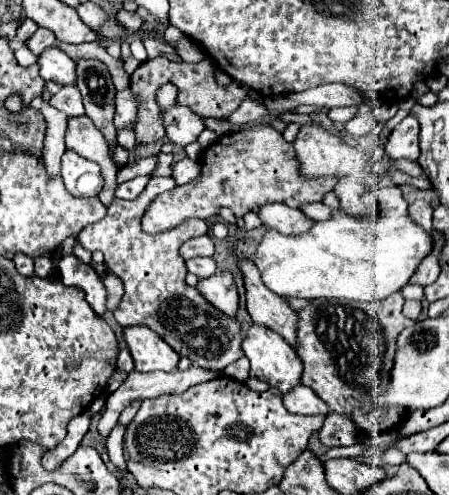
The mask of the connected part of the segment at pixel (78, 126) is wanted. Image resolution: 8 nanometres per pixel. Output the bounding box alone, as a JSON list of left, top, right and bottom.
[66,115,118,207]

